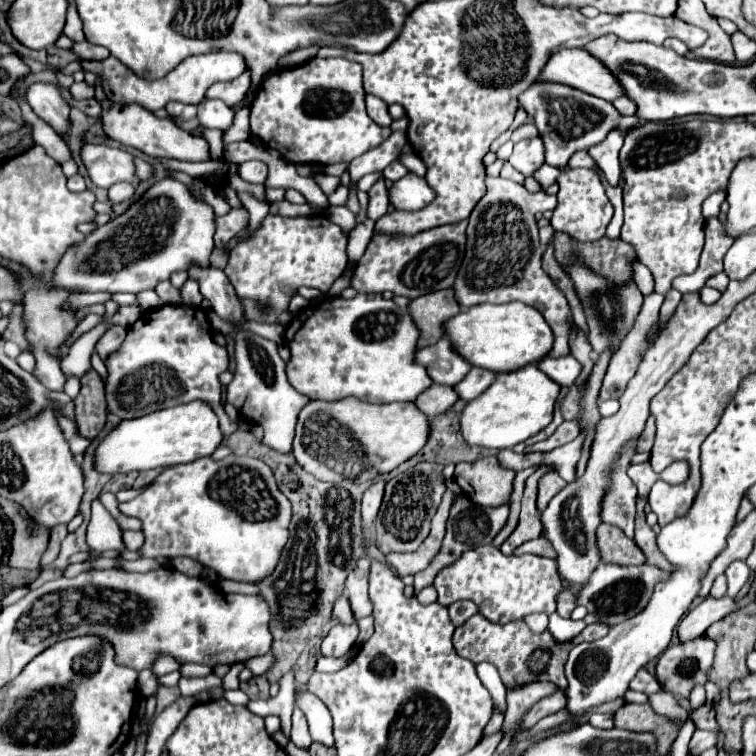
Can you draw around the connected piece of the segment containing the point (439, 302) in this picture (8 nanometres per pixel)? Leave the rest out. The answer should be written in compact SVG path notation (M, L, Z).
M448 288L448 290L430 292L412 300L408 306L408 312L416 328L420 330L420 338L416 346L424 348L444 336L442 322L456 316L460 312L460 306L456 304L456 298L452 296L452 288Z

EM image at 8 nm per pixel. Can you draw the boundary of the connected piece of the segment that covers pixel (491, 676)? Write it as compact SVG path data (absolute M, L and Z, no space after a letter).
M480 662L476 664L476 672L478 672L478 678L480 682L488 688L488 692L492 694L492 700L496 704L498 710L506 710L506 690L504 690L504 684L500 680L500 674L498 670L490 664L490 662Z

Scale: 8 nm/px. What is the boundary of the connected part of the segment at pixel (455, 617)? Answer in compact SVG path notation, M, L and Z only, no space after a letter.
M460 600L451 604L448 607L448 611L452 623L459 627L471 616L478 613L478 606L470 600Z

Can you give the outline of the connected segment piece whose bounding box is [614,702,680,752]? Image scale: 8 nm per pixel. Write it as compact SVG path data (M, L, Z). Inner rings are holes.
M624 704L614 714L614 726L630 732L650 732L656 736L658 752L668 752L672 740L676 738L680 728L674 726L667 718L658 716L650 704ZM674 732L674 736L672 736ZM662 746L662 748L660 748Z

